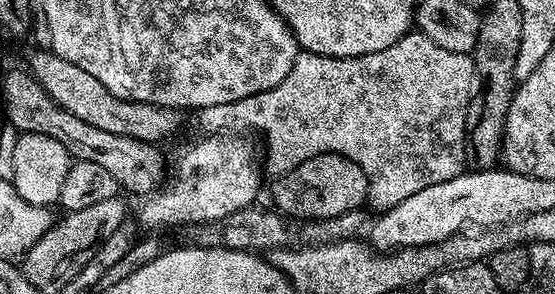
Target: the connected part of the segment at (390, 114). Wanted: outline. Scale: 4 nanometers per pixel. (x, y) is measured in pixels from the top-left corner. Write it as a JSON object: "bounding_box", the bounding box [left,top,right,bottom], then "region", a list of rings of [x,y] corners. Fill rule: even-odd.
{"bounding_box":[196,33,478,212],"region":[[[410,33],[399,41],[395,41],[395,45],[391,45],[387,49],[379,49],[379,53],[367,53],[359,57],[323,57],[310,51],[298,54],[297,60],[293,62],[293,67],[287,73],[287,77],[283,77],[283,81],[279,81],[279,85],[275,85],[263,93],[255,93],[251,97],[243,97],[243,101],[202,107],[196,112],[196,115],[197,123],[205,130],[202,132],[206,136],[258,131],[262,141],[265,142],[263,167],[268,174],[270,171],[270,176],[273,177],[295,169],[300,163],[316,155],[342,155],[355,161],[355,165],[359,165],[359,169],[363,169],[363,173],[367,173],[368,202],[374,203],[378,212],[383,212],[399,205],[399,201],[407,201],[407,197],[411,197],[411,193],[419,193],[419,189],[427,189],[427,185],[439,185],[443,181],[451,181],[451,177],[462,174],[463,168],[466,166],[464,163],[467,163],[467,136],[465,134],[467,109],[473,100],[473,92],[477,90],[478,86],[477,70],[473,64],[472,55],[451,53],[451,49],[443,49],[440,45],[435,45],[435,41],[431,41],[431,37],[420,33]]]}

